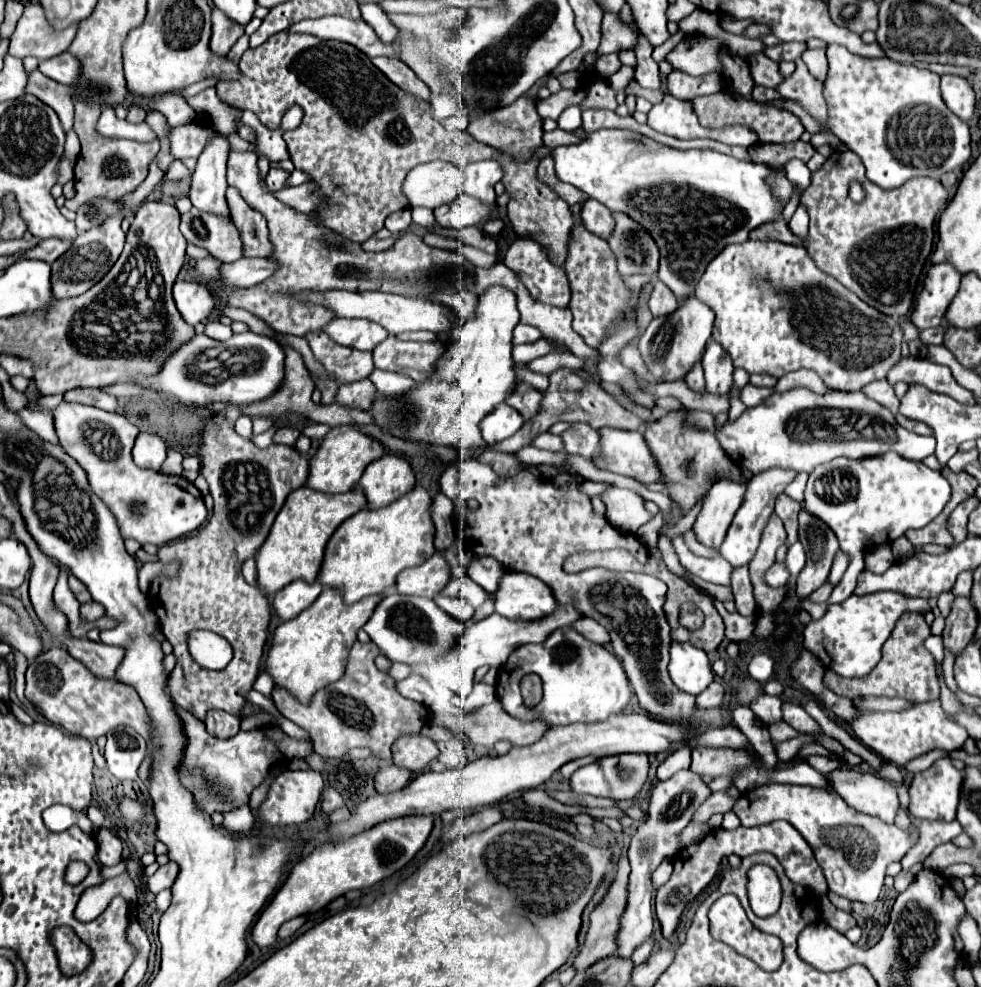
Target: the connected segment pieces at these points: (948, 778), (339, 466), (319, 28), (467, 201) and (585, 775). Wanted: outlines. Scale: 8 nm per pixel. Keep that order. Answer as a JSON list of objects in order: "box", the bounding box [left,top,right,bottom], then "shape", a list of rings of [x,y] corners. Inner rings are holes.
[{"box":[910,757,964,819],"shape":[[[950,757],[934,761],[926,771],[914,775],[910,785],[910,813],[920,819],[956,819],[960,783],[964,771],[956,769]]]},{"box":[306,425,386,493],"shape":[[[342,425],[342,427],[334,427],[320,443],[318,451],[310,457],[310,467],[308,467],[308,479],[306,479],[306,487],[314,489],[314,491],[324,491],[324,493],[348,493],[352,489],[356,489],[358,479],[362,477],[364,469],[380,459],[386,453],[384,445],[376,439],[370,439],[368,435],[356,431],[350,425]]]},{"box":[288,17,394,57],"shape":[[[322,17],[316,21],[300,21],[288,31],[312,33],[320,39],[346,41],[346,43],[358,47],[360,51],[364,51],[368,57],[376,57],[376,55],[394,57],[392,47],[384,47],[384,43],[380,43],[380,39],[376,39],[376,33],[372,31],[372,27],[366,25],[362,19],[350,21],[344,17]]]},{"box":[434,195,490,229],"shape":[[[460,195],[452,203],[434,209],[436,221],[446,229],[462,229],[468,225],[478,225],[490,217],[490,207],[474,197]]]},{"box":[570,753,650,801],"shape":[[[644,753],[608,755],[608,757],[600,757],[584,767],[580,767],[570,777],[570,785],[578,793],[590,793],[590,795],[608,797],[614,801],[632,801],[642,791],[642,785],[648,779],[648,769],[650,769],[650,761],[648,761],[648,755],[644,755]]]}]

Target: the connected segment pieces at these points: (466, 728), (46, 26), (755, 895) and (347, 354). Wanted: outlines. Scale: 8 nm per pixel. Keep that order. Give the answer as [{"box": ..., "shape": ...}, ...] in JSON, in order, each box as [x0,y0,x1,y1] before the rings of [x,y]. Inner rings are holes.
[{"box":[448,699,550,747],"shape":[[[498,699],[490,705],[480,707],[476,713],[468,717],[458,715],[456,719],[452,719],[448,727],[460,729],[470,737],[472,743],[486,745],[486,747],[492,747],[496,741],[502,741],[502,739],[510,741],[512,745],[530,745],[530,743],[536,743],[550,729],[550,727],[544,727],[542,719],[528,721],[528,723],[520,719],[512,719],[512,715],[508,715],[502,709]]]},{"box":[10,5,76,59],"shape":[[[26,5],[22,19],[18,21],[18,27],[14,35],[10,37],[10,53],[14,57],[36,57],[36,59],[50,59],[68,49],[76,35],[76,25],[56,31],[44,17],[44,9],[36,5]]]},{"box":[748,865,780,917],"shape":[[[754,865],[748,871],[748,897],[750,907],[758,917],[770,917],[780,907],[780,883],[776,873],[766,865]]]},{"box":[304,331,374,383],"shape":[[[310,331],[310,335],[304,335],[314,357],[328,369],[330,375],[334,375],[340,383],[352,383],[366,379],[370,371],[374,369],[372,353],[368,351],[356,351],[350,347],[340,347],[338,343],[332,343],[324,331]]]}]

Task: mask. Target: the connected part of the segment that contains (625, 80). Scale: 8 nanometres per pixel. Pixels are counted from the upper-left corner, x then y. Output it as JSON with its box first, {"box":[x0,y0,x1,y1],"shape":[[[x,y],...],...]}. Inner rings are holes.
{"box":[610,66,634,105],"shape":[[[622,66],[620,70],[613,74],[610,78],[611,87],[616,91],[616,100],[618,105],[625,103],[626,94],[625,87],[634,78],[634,68]]]}

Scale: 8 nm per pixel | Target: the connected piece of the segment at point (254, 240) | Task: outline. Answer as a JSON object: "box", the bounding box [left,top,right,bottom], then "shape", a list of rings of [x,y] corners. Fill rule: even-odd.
{"box":[226,187,273,257],"shape":[[[228,187],[226,199],[232,213],[232,223],[240,231],[240,241],[244,241],[244,257],[269,257],[273,245],[268,241],[268,226],[264,215],[248,207],[234,187]]]}

